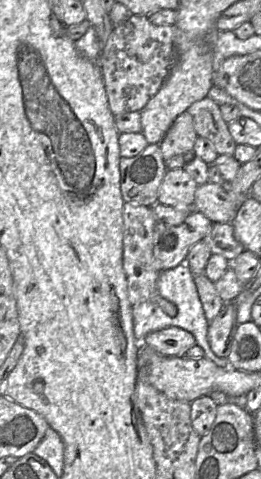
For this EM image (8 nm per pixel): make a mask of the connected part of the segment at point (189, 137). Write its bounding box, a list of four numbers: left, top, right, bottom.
[159,111,197,161]

